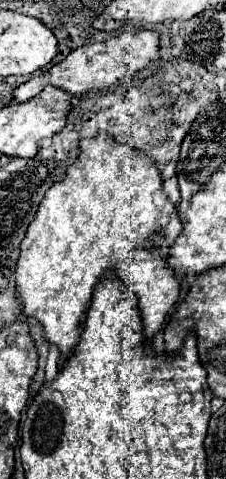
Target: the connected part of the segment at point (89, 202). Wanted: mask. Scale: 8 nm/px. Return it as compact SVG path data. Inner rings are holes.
M103 131L93 139L81 139L77 159L65 169L63 181L47 189L21 243L21 255L17 261L17 293L25 315L29 319L37 319L45 327L47 343L59 345L61 355L69 357L83 331L93 289L103 277L103 271L113 267L119 269L119 277L135 289L139 309L143 313L145 337L153 341L155 331L161 327L179 297L179 281L167 263L169 247L175 243L179 233L179 211L163 191L163 179L155 159L141 155L129 141L117 141Z

